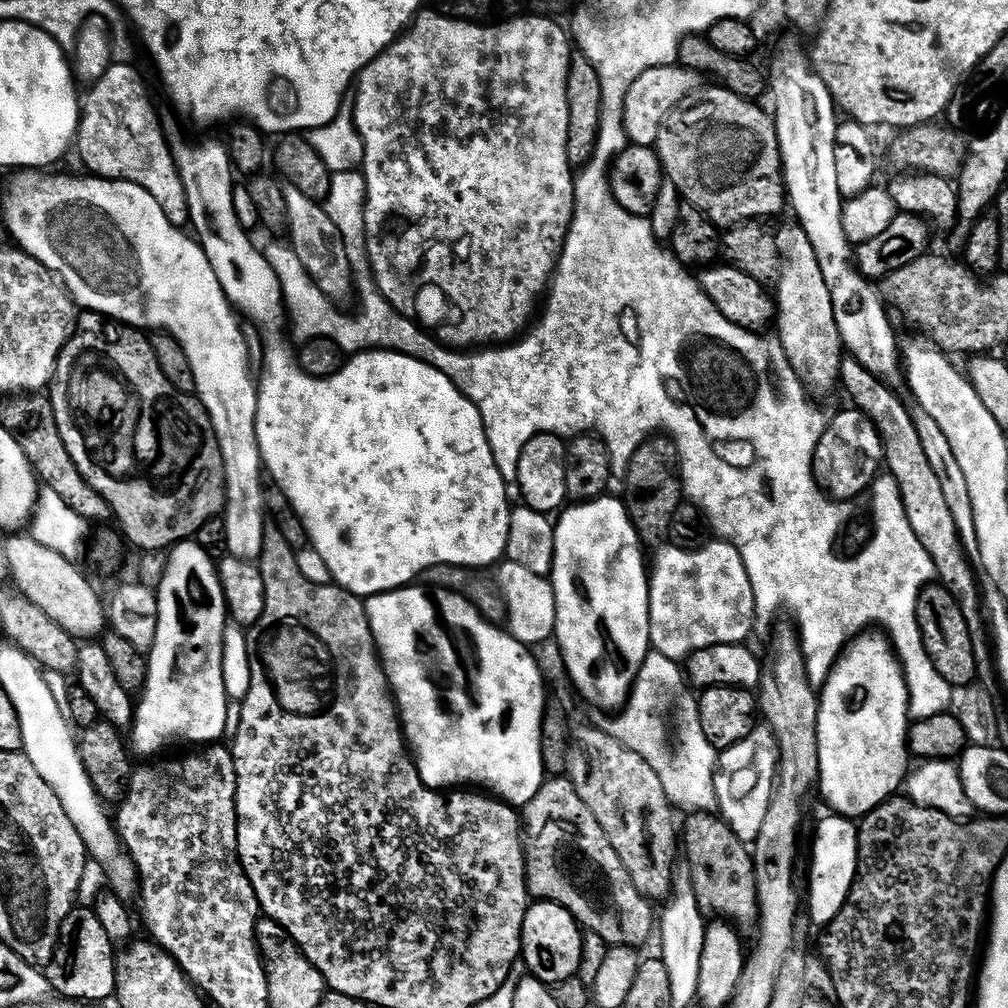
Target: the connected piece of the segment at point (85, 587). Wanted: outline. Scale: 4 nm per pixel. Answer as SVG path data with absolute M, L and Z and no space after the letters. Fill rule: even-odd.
M16 534L4 548L4 556L12 566L12 572L23 595L31 604L41 608L62 630L75 636L77 641L92 642L106 632L106 604L100 601L92 584L79 572L73 561L62 554L42 546L28 534ZM105 626L105 629L104 629Z

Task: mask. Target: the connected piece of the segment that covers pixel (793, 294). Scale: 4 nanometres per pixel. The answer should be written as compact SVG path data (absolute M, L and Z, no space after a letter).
M792 226L776 230L774 234L781 256L780 275L776 282L776 327L789 371L798 378L805 395L818 403L828 399L836 388L838 390L842 380L844 345L836 324L830 290L820 272L816 254L806 232Z

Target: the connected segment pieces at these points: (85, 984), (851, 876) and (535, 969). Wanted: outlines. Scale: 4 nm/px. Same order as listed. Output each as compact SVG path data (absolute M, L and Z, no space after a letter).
M73 907L72 912L60 927L58 943L51 957L52 969L48 972L47 983L55 993L70 1000L111 1001L116 994L116 962L117 949L110 934L106 934L106 926L98 922L95 911L91 907Z
M828 814L816 828L816 841L812 844L812 881L808 884L808 912L813 925L827 926L844 909L850 890L856 881L856 871L860 861L860 833L857 825L849 817Z
M543 899L529 907L522 926L522 964L543 984L555 986L577 975L582 962L583 945L584 932L570 910Z

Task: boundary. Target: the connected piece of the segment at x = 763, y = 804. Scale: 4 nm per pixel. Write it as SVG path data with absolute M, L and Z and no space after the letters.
M758 726L745 740L719 753L715 807L730 830L734 830L734 834L738 834L740 841L746 845L755 845L758 834L762 834L762 822L770 810L777 786L779 762L776 738L767 726Z

